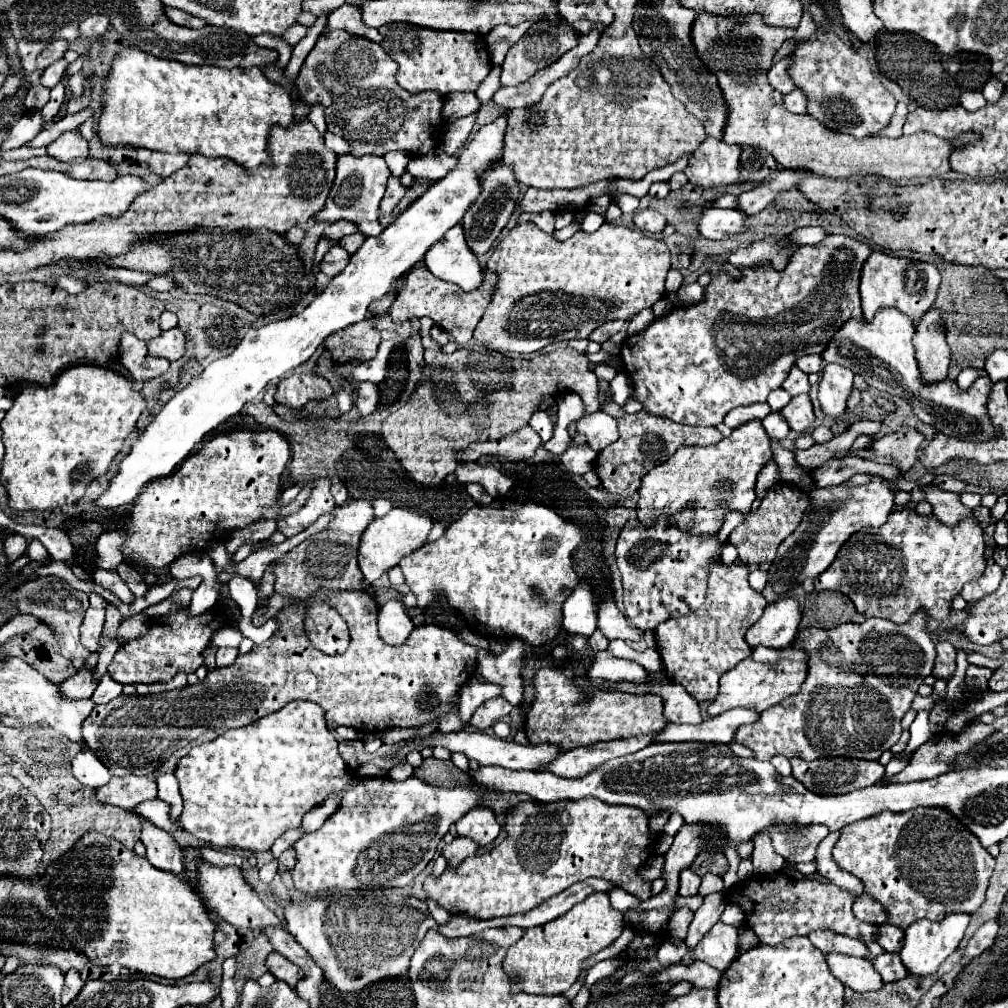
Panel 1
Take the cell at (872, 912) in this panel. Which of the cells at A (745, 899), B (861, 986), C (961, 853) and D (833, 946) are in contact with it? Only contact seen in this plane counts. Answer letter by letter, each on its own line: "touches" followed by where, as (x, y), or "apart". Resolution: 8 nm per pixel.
A: touches (859, 918)
B: apart
C: touches (881, 903)
D: apart

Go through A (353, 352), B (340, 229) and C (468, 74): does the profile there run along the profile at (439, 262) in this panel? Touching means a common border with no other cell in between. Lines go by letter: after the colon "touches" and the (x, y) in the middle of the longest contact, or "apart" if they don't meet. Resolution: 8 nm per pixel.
A: apart
B: apart
C: apart

